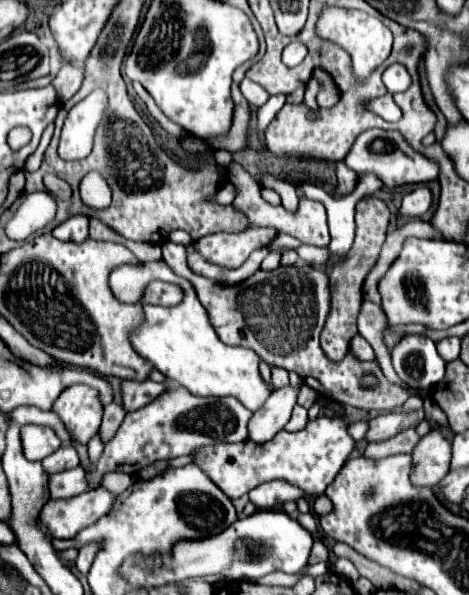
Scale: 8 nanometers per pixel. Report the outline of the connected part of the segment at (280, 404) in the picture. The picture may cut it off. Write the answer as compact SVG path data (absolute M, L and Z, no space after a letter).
M283 387L269 395L265 405L253 413L247 425L247 441L251 443L267 443L271 441L289 421L291 407L297 403L299 389Z

